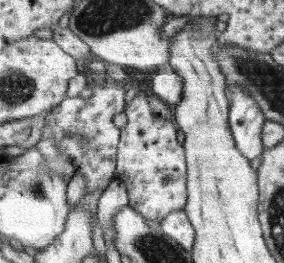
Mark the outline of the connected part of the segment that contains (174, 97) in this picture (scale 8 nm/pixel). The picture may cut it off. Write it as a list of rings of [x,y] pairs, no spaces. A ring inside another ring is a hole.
[[[172,64],[161,65],[150,75],[152,94],[171,106],[181,103],[184,96],[184,78],[176,73]]]

